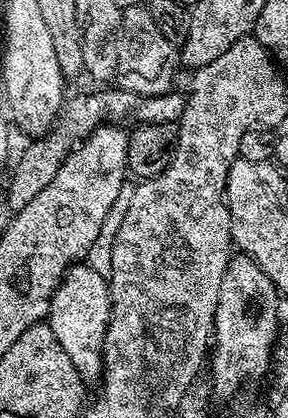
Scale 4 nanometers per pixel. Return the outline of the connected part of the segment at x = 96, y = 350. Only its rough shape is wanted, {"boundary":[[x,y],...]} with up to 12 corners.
{"boundary":[[75,264],[49,325],[84,380],[103,370],[109,282]]}

